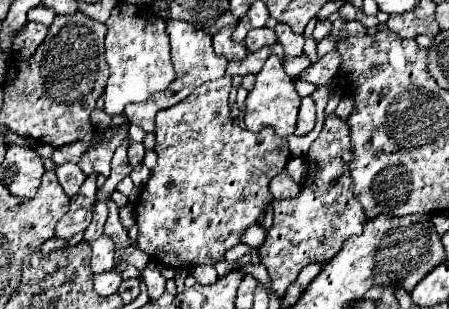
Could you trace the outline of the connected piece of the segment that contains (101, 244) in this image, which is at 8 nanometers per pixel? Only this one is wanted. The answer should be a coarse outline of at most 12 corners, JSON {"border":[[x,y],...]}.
{"border":[[107,235],[91,243],[91,269],[105,273],[115,265],[115,245]]}

